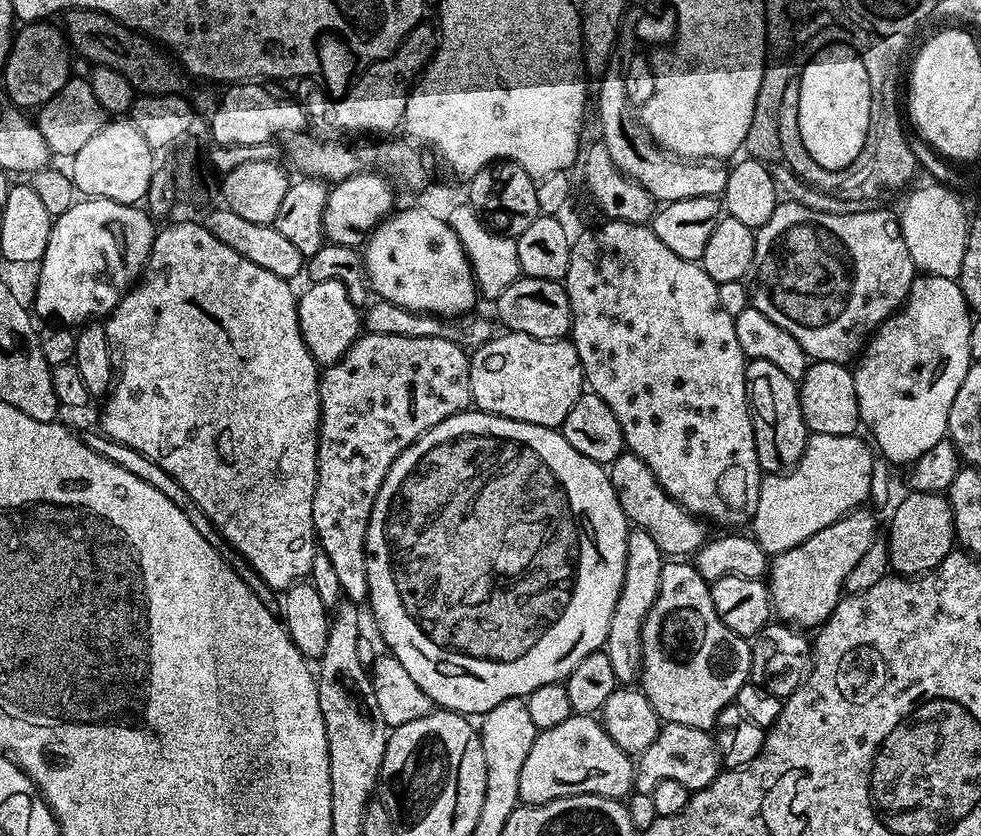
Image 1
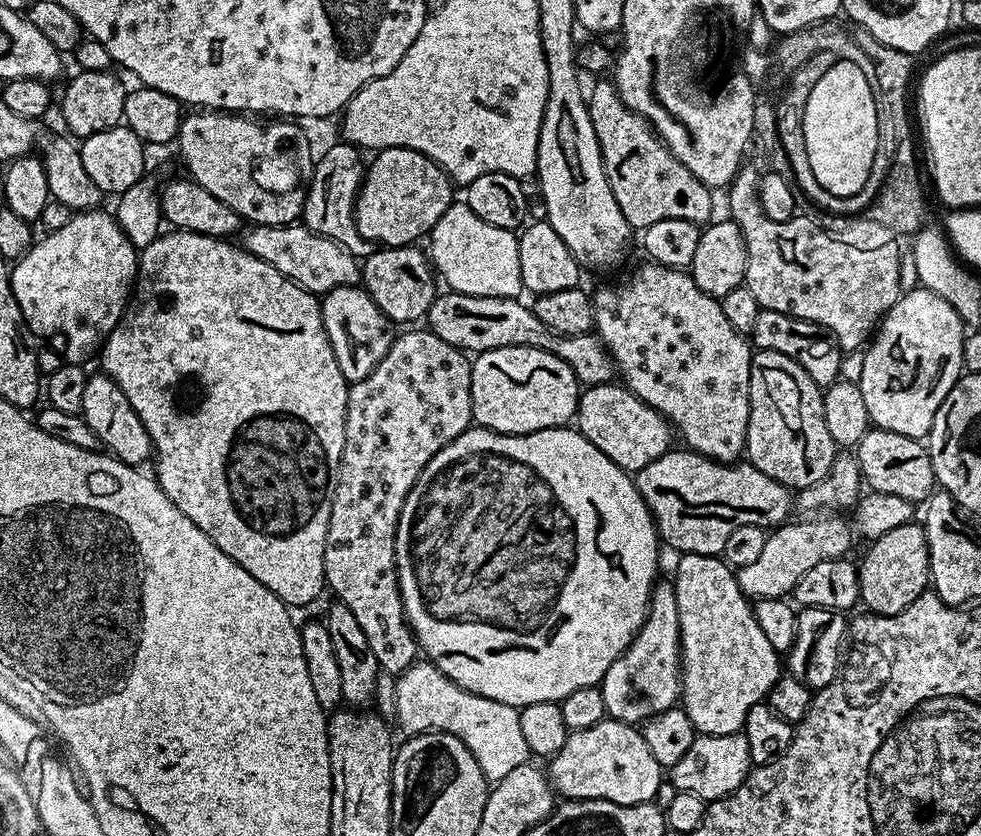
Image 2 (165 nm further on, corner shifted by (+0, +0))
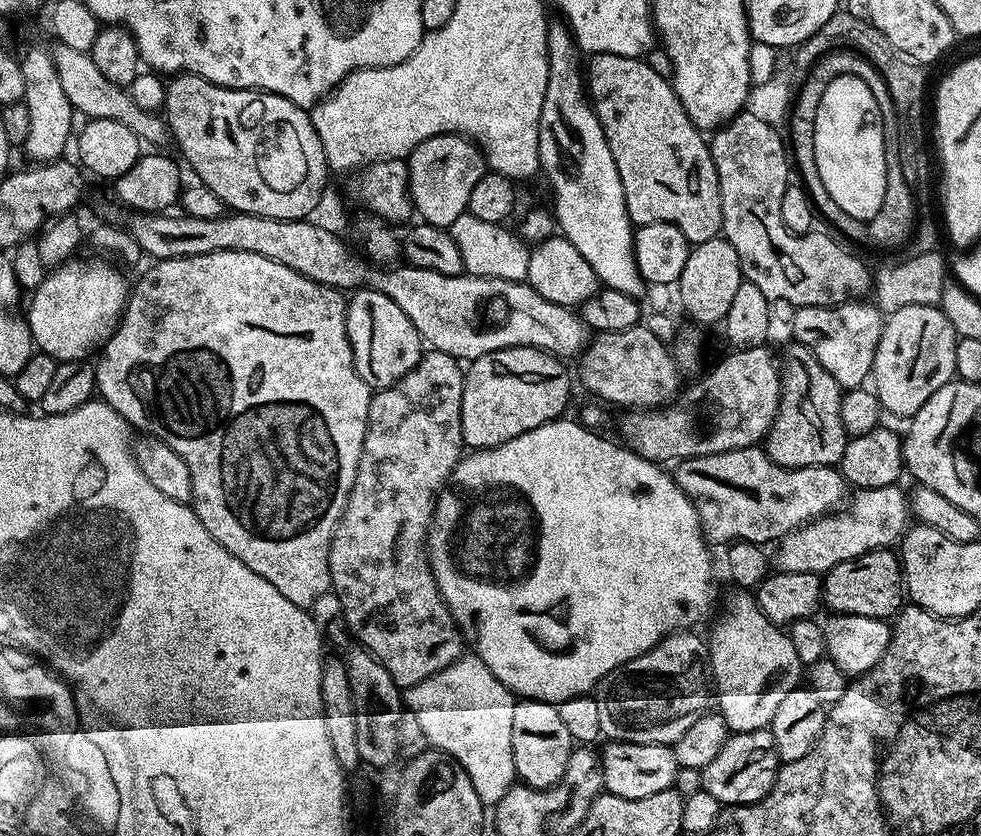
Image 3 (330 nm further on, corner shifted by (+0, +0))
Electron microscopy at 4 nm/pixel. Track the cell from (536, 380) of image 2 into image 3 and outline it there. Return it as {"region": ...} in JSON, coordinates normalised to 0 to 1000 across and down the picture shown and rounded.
{"region":[[[513,416],[476,437],[471,467],[471,519],[478,537],[507,536],[576,496],[583,455],[572,432],[546,416]]]}

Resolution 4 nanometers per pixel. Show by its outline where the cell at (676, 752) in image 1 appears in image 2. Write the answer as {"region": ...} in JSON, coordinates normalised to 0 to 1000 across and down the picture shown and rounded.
{"region":[[[757,874],[739,880],[714,878],[703,892],[703,897],[699,897],[699,902],[695,902],[695,907],[691,907],[691,911],[687,911],[683,920],[686,938],[684,941],[690,947],[712,950],[712,955],[720,959],[734,957],[752,945],[752,940],[756,940],[756,935],[768,917],[765,888],[760,888]]]}

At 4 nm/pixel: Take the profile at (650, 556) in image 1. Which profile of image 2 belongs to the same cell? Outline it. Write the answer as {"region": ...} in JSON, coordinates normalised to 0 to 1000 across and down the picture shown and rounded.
{"region":[[[670,697],[665,705],[665,714],[661,721],[661,737],[644,772],[633,782],[618,801],[611,819],[614,835],[618,840],[618,853],[625,861],[633,861],[635,866],[655,867],[664,856],[670,856],[680,847],[690,846],[693,837],[693,750],[691,749],[691,715],[688,697]]]}

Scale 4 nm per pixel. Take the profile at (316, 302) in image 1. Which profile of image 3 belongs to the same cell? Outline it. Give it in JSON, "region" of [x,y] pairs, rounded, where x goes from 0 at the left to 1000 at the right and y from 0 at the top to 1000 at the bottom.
{"region":[[[370,343],[354,355],[353,400],[359,415],[361,438],[380,467],[402,462],[426,438],[430,425],[430,408],[426,395],[422,395],[422,385],[410,376],[406,361],[398,361],[393,352],[380,344]]]}

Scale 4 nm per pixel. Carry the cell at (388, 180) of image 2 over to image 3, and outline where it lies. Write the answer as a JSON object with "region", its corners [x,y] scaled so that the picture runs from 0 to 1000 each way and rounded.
{"region":[[[454,158],[451,163],[434,165],[416,183],[414,190],[416,194],[416,226],[420,233],[420,248],[423,257],[433,268],[440,268],[444,273],[457,275],[463,263],[468,257],[476,255],[479,232],[483,222],[487,222],[489,214],[493,212],[495,197],[493,197],[493,187],[476,167],[476,161],[463,158]]]}

